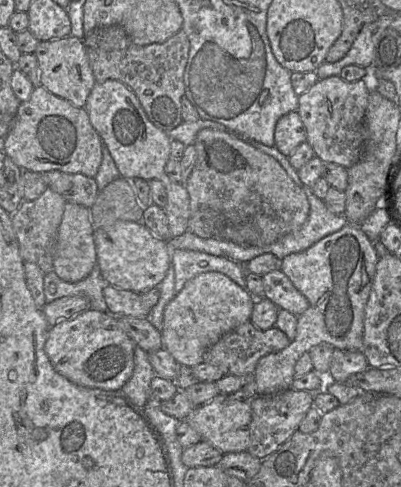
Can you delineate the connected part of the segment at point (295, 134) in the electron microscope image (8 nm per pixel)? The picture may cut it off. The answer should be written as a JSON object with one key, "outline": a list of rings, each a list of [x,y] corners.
{"outline":[[[291,111],[277,121],[274,131],[274,141],[275,147],[287,157],[301,143],[306,141],[306,127],[297,111]]]}

